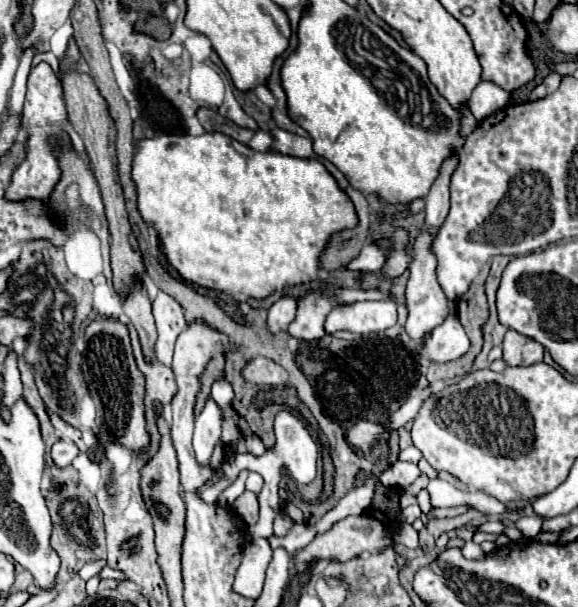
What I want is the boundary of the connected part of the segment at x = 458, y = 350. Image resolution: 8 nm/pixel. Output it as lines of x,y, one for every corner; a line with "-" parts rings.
448,302
448,316
440,326
430,330
422,338
420,354
428,358
428,362
448,362
458,360
468,350
468,336
456,316
456,302

